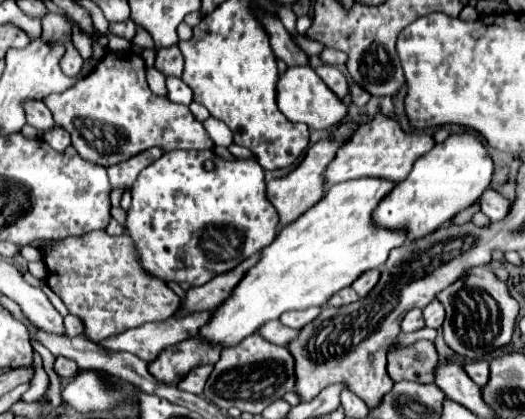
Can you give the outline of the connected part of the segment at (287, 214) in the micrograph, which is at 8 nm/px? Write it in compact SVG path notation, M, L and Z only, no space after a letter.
M341 123L337 131L329 133L327 137L323 137L321 141L317 141L315 145L311 145L303 157L303 161L285 177L279 179L271 179L267 181L267 199L273 203L277 215L279 215L279 223L281 225L289 225L295 219L299 219L307 209L311 209L323 195L323 181L321 181L321 173L325 171L325 167L331 163L331 159L335 157L337 149L353 135L353 131L357 129L357 123Z

